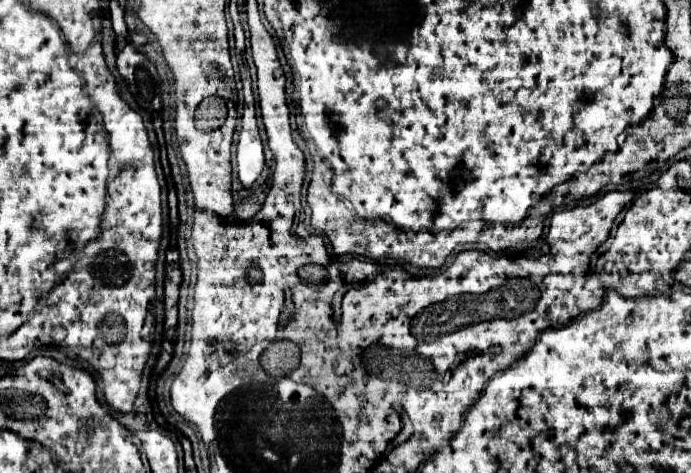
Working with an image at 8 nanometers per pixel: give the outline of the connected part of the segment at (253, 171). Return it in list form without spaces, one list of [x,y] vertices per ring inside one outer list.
[[[247,66],[241,68],[241,82],[243,82],[243,94],[245,94],[245,112],[243,112],[243,128],[239,132],[239,144],[237,144],[237,170],[239,170],[241,184],[249,188],[259,178],[265,166],[265,160],[263,160],[263,142],[259,136],[257,118],[255,118],[251,76],[247,72]]]

